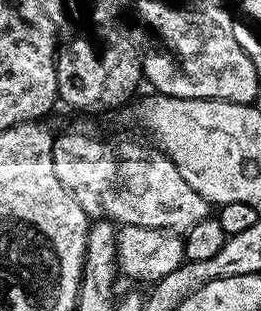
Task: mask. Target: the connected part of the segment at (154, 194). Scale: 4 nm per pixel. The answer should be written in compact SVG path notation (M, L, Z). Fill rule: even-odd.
M82 130L59 133L52 148L56 180L60 180L64 192L80 204L90 220L185 232L192 228L192 224L211 217L211 203L188 188L165 154L142 142L133 142L130 138L97 138Z

